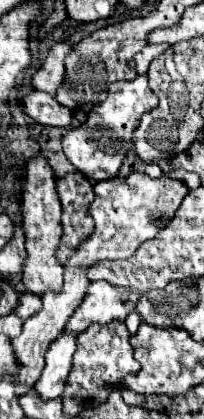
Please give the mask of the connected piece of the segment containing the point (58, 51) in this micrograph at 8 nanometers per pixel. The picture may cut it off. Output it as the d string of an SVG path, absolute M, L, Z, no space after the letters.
M62 43L54 45L50 49L44 65L32 77L32 87L38 91L44 91L44 93L50 93L50 95L58 93L58 85L62 85L64 75L66 75L64 59L68 53L70 53L68 45L62 45Z

